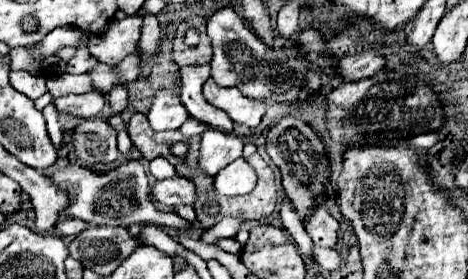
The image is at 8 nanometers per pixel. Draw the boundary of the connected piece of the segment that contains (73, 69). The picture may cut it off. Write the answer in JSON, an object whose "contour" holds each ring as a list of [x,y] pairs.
{"contour":[[[79,47],[77,53],[75,53],[75,57],[67,63],[67,71],[69,71],[69,73],[83,73],[83,71],[93,69],[97,63],[99,63],[99,61],[97,61],[93,55],[89,55],[87,47]]]}

